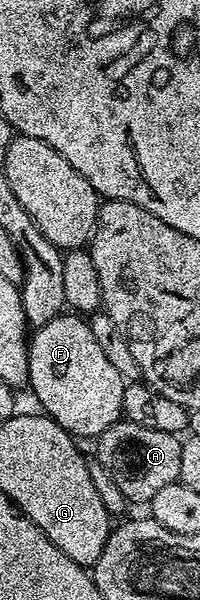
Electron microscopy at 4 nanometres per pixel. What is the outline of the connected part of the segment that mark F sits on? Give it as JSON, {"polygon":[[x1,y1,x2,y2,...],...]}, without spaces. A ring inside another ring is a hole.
{"polygon":[[62,314,32,333,28,387,33,388,34,398,41,403,40,411,63,426,70,436,96,438,122,419,126,383,103,354,102,347,89,329,88,319,77,314]]}

